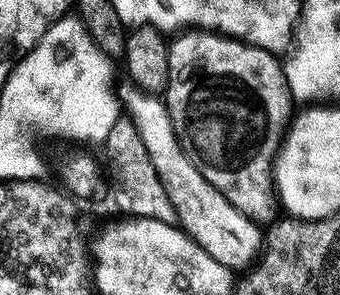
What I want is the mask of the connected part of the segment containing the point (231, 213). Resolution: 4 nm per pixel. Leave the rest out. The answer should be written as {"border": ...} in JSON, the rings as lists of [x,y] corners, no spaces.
{"border":[[[165,110],[133,113],[132,119],[136,134],[140,134],[140,142],[144,142],[144,150],[148,150],[148,158],[152,158],[152,166],[156,166],[156,174],[168,196],[168,205],[178,215],[177,223],[182,231],[205,252],[212,254],[216,262],[231,270],[245,269],[255,259],[262,245],[263,229],[249,216],[236,210],[236,206],[224,198],[221,190],[212,186],[212,182],[208,182],[208,178],[204,178],[204,174],[192,166],[188,154],[184,154],[176,138],[172,118]]]}

